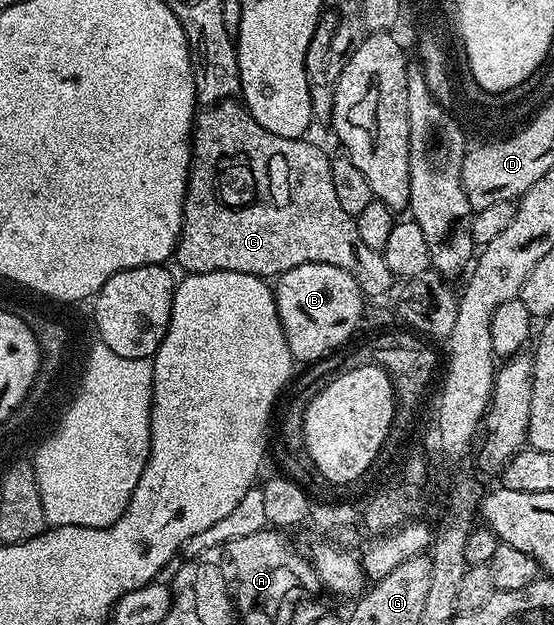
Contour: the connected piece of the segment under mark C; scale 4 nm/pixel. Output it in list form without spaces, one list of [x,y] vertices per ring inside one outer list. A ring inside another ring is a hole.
[[[234,99],[223,101],[222,104],[213,104],[204,107],[196,115],[193,131],[191,134],[191,177],[187,180],[187,197],[183,203],[183,232],[179,235],[179,243],[175,245],[174,263],[179,263],[184,273],[198,274],[201,272],[240,272],[250,276],[262,276],[264,278],[278,278],[284,272],[293,270],[302,264],[328,264],[337,266],[349,274],[359,283],[360,290],[363,291],[364,297],[383,296],[391,288],[393,274],[385,262],[382,254],[374,252],[365,242],[361,242],[361,234],[357,234],[355,217],[345,214],[341,202],[337,198],[336,192],[333,191],[333,170],[331,169],[331,156],[323,153],[315,144],[310,144],[310,139],[301,140],[281,140],[269,136],[267,131],[258,124],[247,112],[242,103]],[[235,180],[243,187],[243,196],[235,196]],[[287,184],[287,200],[279,193],[279,188]]]

